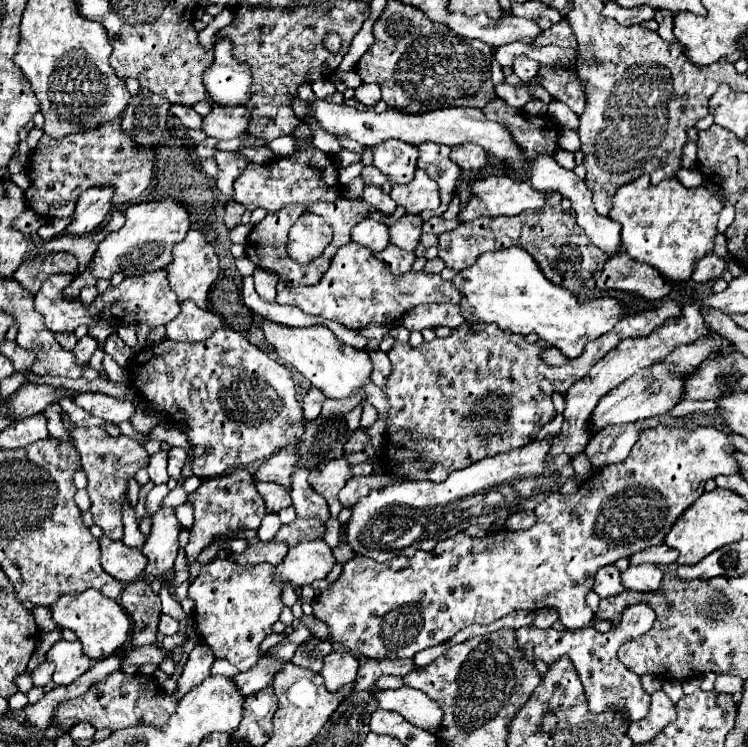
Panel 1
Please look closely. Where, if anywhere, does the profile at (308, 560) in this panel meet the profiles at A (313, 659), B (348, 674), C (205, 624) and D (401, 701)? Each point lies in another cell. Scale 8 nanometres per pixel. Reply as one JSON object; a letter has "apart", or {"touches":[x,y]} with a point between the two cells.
{"A":"apart","B":"apart","C":{"touches":[274,577]},"D":"apart"}

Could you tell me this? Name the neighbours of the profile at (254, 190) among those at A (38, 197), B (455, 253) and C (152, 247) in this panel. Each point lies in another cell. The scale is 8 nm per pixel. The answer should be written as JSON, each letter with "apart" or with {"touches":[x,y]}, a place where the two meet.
{"A":"apart","B":"apart","C":"apart"}

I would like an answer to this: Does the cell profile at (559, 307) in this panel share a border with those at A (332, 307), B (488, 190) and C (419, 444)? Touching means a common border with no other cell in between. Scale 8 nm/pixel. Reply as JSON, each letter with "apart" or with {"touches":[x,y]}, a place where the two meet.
{"A":{"touches":[457,291]},"B":"apart","C":{"touches":[496,325]}}

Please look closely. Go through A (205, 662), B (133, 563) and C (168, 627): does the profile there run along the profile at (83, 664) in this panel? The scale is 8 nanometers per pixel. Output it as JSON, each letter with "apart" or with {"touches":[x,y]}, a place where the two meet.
{"A":"apart","B":"apart","C":"apart"}

